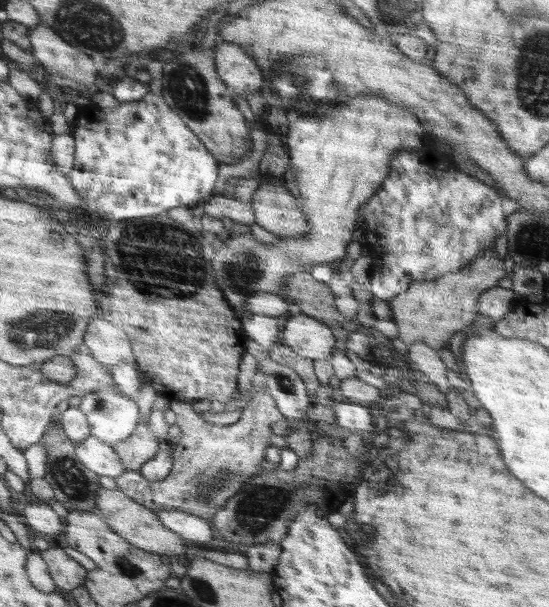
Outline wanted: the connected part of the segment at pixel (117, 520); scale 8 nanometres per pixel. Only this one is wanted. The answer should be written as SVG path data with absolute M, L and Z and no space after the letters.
M104 489L99 498L98 512L107 518L108 524L121 536L126 537L131 543L139 548L156 552L164 555L187 555L187 542L170 530L166 528L161 519L155 515L155 511L149 509L146 505L136 502L132 497L124 494L121 490L106 490Z

